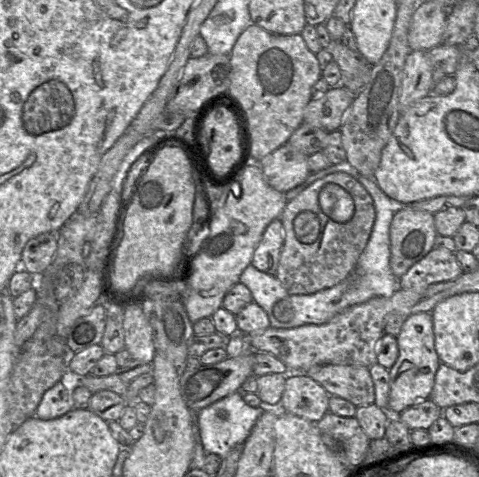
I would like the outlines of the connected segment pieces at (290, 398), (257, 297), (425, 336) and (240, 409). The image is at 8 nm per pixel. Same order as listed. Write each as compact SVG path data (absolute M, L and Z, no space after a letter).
M288 372L279 412L319 422L329 412L330 395L305 373Z
M346 160L318 172L311 172L303 183L285 193L287 201L295 198L314 181L335 172L345 172L353 176L373 199L376 218L368 243L353 271L341 283L314 294L290 294L275 275L269 275L251 264L248 265L242 272L239 282L251 291L253 302L265 310L272 328L292 329L306 324L325 324L347 308L362 304L373 297L390 297L399 289L398 279L390 267L390 225L397 205L380 189L372 177L361 175Z
M420 312L407 317L396 338L399 355L389 369L390 393L387 411L390 415L399 415L418 401L429 399L436 372L441 364L435 350L431 313Z
M236 391L200 410L196 414L196 424L205 452L225 458L234 448L241 447L266 409L271 408L266 407L263 402L260 407L248 406L243 400L242 392Z

